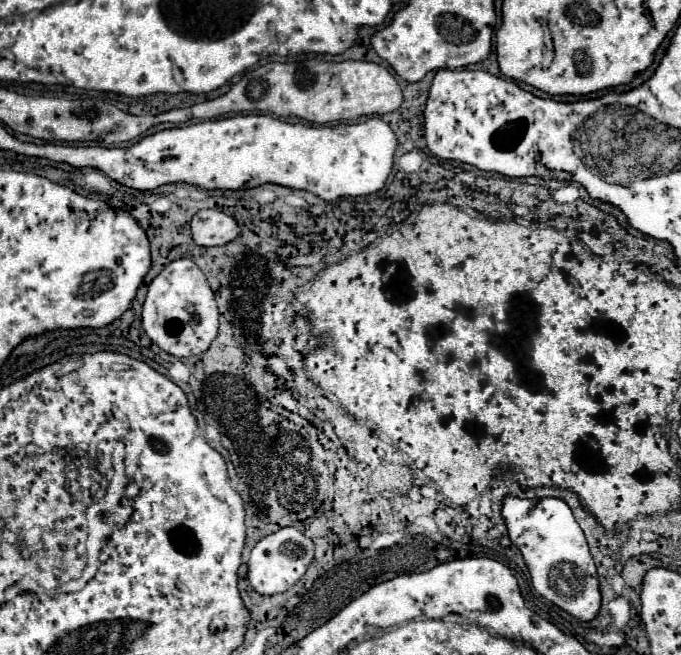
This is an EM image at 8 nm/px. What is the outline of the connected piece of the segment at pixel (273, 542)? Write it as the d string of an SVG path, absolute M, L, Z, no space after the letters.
M289 526L289 528L281 528L265 538L261 538L255 548L251 550L251 558L249 558L249 572L247 578L251 582L251 586L259 592L259 594L279 594L289 590L293 584L297 584L301 580L301 576L305 574L307 566L313 560L313 542L311 538L307 538L303 532L299 532L297 528Z

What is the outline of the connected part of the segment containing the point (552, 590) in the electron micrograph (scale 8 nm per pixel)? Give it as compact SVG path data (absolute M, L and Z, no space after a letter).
M507 496L503 502L503 518L507 522L511 542L525 558L535 590L577 620L591 622L601 608L599 578L585 534L575 522L571 508L559 498L527 500Z

